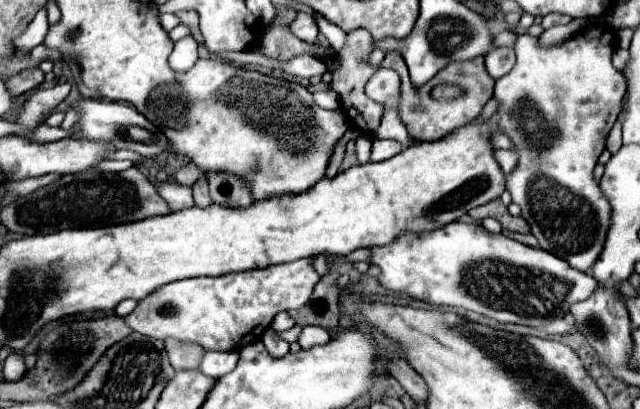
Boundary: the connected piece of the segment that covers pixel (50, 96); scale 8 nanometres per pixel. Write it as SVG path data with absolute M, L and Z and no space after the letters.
M62 81L62 83L56 83L52 89L38 89L24 103L24 111L22 115L18 115L18 123L26 127L38 127L44 113L48 113L50 109L54 109L58 103L66 99L66 95L70 93L70 87L72 87L70 81Z

